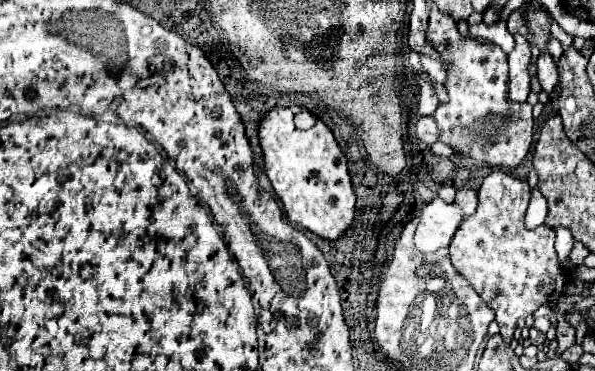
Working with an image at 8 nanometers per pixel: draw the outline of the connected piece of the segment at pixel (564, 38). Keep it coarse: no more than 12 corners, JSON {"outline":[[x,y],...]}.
{"outline":[[551,20],[551,34],[561,43],[564,51],[573,37]]}

